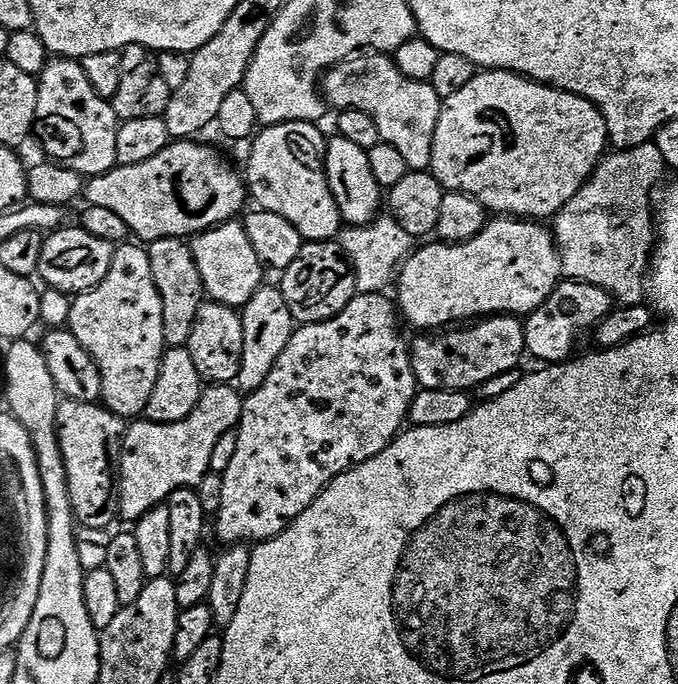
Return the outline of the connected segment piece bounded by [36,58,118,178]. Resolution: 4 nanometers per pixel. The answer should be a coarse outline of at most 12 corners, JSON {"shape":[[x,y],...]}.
{"shape":[[76,58],[38,77],[36,118],[74,118],[86,152],[81,177],[117,167],[118,121]]}

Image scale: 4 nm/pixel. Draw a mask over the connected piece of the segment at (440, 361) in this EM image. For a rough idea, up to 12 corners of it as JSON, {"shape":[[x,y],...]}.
{"shape":[[486,316],[410,344],[417,385],[468,392],[526,356],[521,317]]}

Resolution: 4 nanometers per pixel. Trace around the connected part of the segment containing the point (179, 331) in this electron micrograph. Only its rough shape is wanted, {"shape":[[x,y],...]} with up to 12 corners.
{"shape":[[151,241],[164,343],[183,348],[206,303],[191,247]]}

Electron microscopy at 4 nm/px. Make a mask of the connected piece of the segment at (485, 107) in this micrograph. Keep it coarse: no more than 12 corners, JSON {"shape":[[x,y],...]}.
{"shape":[[480,70],[441,103],[430,171],[544,222],[609,147],[586,98]]}

